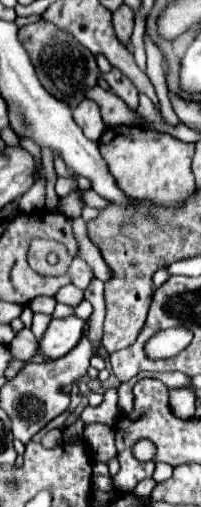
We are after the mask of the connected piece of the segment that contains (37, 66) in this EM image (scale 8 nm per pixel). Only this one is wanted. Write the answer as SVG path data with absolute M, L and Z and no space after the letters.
M40 20L36 24L28 24L28 26L20 28L18 40L22 42L24 50L28 52L32 66L38 74L38 80L44 84L44 88L54 98L58 98L66 104L70 104L70 98L72 98L70 108L76 108L86 98L86 90L90 90L98 84L98 66L96 66L94 54L90 50L84 50L82 44L78 44L70 34L58 32L58 28L54 28L52 24L46 24L44 20Z

